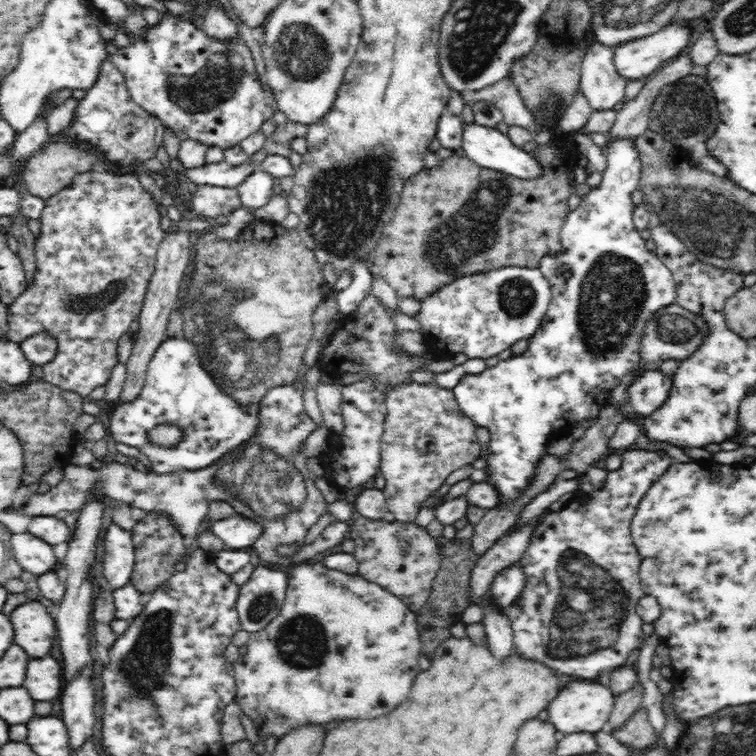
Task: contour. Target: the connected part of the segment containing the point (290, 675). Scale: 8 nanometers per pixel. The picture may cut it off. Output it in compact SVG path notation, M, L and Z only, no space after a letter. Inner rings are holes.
M323 563L302 564L302 566L292 568L292 570L286 569L286 574L288 576L288 588L286 588L286 596L280 614L273 618L264 627L264 630L250 633L250 638L246 643L246 652L233 663L233 678L236 687L234 701L238 703L243 714L251 718L251 722L257 729L257 736L264 740L271 737L277 740L289 730L296 729L296 726L327 724L334 722L334 720L372 720L372 718L378 718L378 716L392 712L400 702L404 702L406 696L410 694L408 690L414 684L414 676L420 674L418 658L422 654L422 641L420 639L422 633L416 613L412 612L403 600L394 596L384 587L369 582L359 575L332 570Z

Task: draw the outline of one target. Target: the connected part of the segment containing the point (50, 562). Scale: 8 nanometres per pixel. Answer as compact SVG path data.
M30 533L14 534L12 548L18 564L26 572L42 575L49 571L58 571L58 559L53 546Z

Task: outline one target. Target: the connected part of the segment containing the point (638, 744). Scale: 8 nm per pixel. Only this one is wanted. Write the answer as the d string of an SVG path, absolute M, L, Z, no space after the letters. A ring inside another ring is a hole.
M643 707L632 714L622 728L610 732L620 744L636 750L659 744L660 740L660 735L649 721L647 710Z

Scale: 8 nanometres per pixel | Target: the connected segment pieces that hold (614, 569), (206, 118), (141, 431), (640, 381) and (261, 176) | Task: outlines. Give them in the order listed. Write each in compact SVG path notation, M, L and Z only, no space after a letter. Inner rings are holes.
M626 449L621 455L621 467L607 472L600 490L584 496L584 502L576 510L564 508L550 513L534 530L532 540L518 563L526 575L526 585L506 611L518 654L528 660L542 662L555 672L577 676L580 680L594 681L606 672L629 665L630 652L640 649L647 640L642 630L645 622L636 613L638 600L646 594L639 580L641 556L633 544L631 521L648 490L674 460L664 451Z
M162 14L161 16L162 18L158 24L155 26L149 25L144 35L139 40L134 39L133 44L128 46L128 48L121 48L120 46L110 43L107 49L106 60L110 60L113 66L116 66L116 69L122 73L126 87L130 92L130 97L136 105L160 119L162 124L172 129L180 140L196 139L202 143L206 143L208 147L220 146L223 149L238 145L241 140L248 138L253 132L258 131L263 122L270 120L273 112L279 110L276 105L276 99L274 99L272 91L269 90L268 84L264 82L264 79L260 81L260 78L257 77L251 51L245 46L243 41L239 38L232 41L214 40L208 37L200 28L197 28L193 19L170 17L172 15L168 14Z
M183 335L167 337L157 346L145 370L140 394L132 402L119 403L108 411L105 420L109 440L138 448L152 462L150 470L158 474L184 469L212 469L230 451L249 441L259 425L257 415L242 410L240 404L212 380L212 374L202 366L196 345L187 342ZM160 424L177 426L180 442L168 447L152 442L148 434ZM204 438L216 440L204 444Z
M647 370L627 389L628 406L640 416L649 415L664 404L672 388L672 377L661 370Z
M257 170L246 177L244 182L237 186L241 207L255 211L264 206L274 196L273 176L263 170Z

